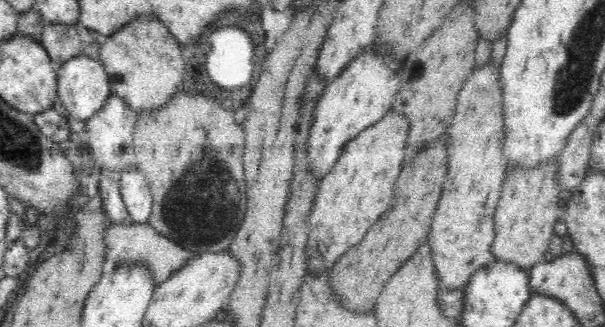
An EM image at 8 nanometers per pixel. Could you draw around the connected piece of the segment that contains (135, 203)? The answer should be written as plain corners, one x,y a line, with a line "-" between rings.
131,168
121,172
120,192
134,223
148,223
153,199
149,193
149,184
145,176
137,169

